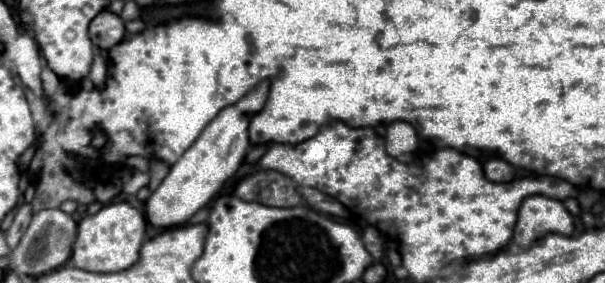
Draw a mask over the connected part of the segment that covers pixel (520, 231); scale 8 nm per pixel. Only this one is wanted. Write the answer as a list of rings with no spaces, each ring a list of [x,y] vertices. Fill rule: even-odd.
[[[529,196],[523,200],[519,208],[519,218],[513,234],[513,242],[521,248],[529,248],[535,242],[539,242],[545,234],[563,234],[571,236],[573,216],[567,212],[563,202],[557,202],[553,198],[545,200],[533,200],[543,196]]]

